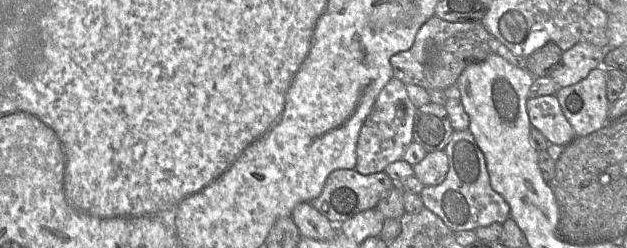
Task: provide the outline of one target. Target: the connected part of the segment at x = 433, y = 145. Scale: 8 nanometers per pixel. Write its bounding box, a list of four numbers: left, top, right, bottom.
[413,102,453,153]

